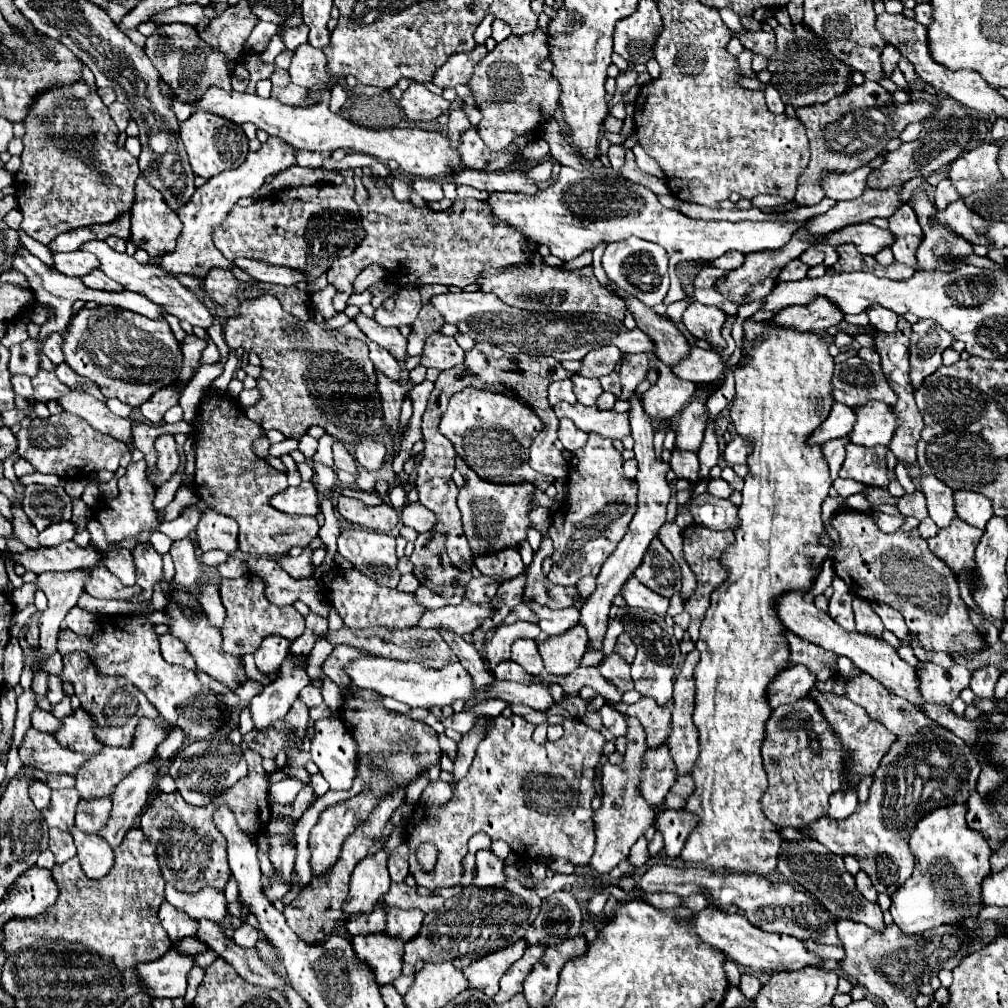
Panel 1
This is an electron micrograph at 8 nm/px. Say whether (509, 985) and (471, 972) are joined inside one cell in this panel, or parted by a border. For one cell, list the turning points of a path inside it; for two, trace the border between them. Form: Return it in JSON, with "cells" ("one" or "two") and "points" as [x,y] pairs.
{"cells":"two","points":[[494,998],[499,991],[500,979],[510,968],[510,965],[522,957],[527,946]]}

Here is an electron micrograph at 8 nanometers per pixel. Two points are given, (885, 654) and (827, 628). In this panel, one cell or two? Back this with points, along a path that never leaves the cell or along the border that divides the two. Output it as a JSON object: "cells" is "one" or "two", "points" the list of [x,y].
{"cells":"one","points":[[853,649]]}

